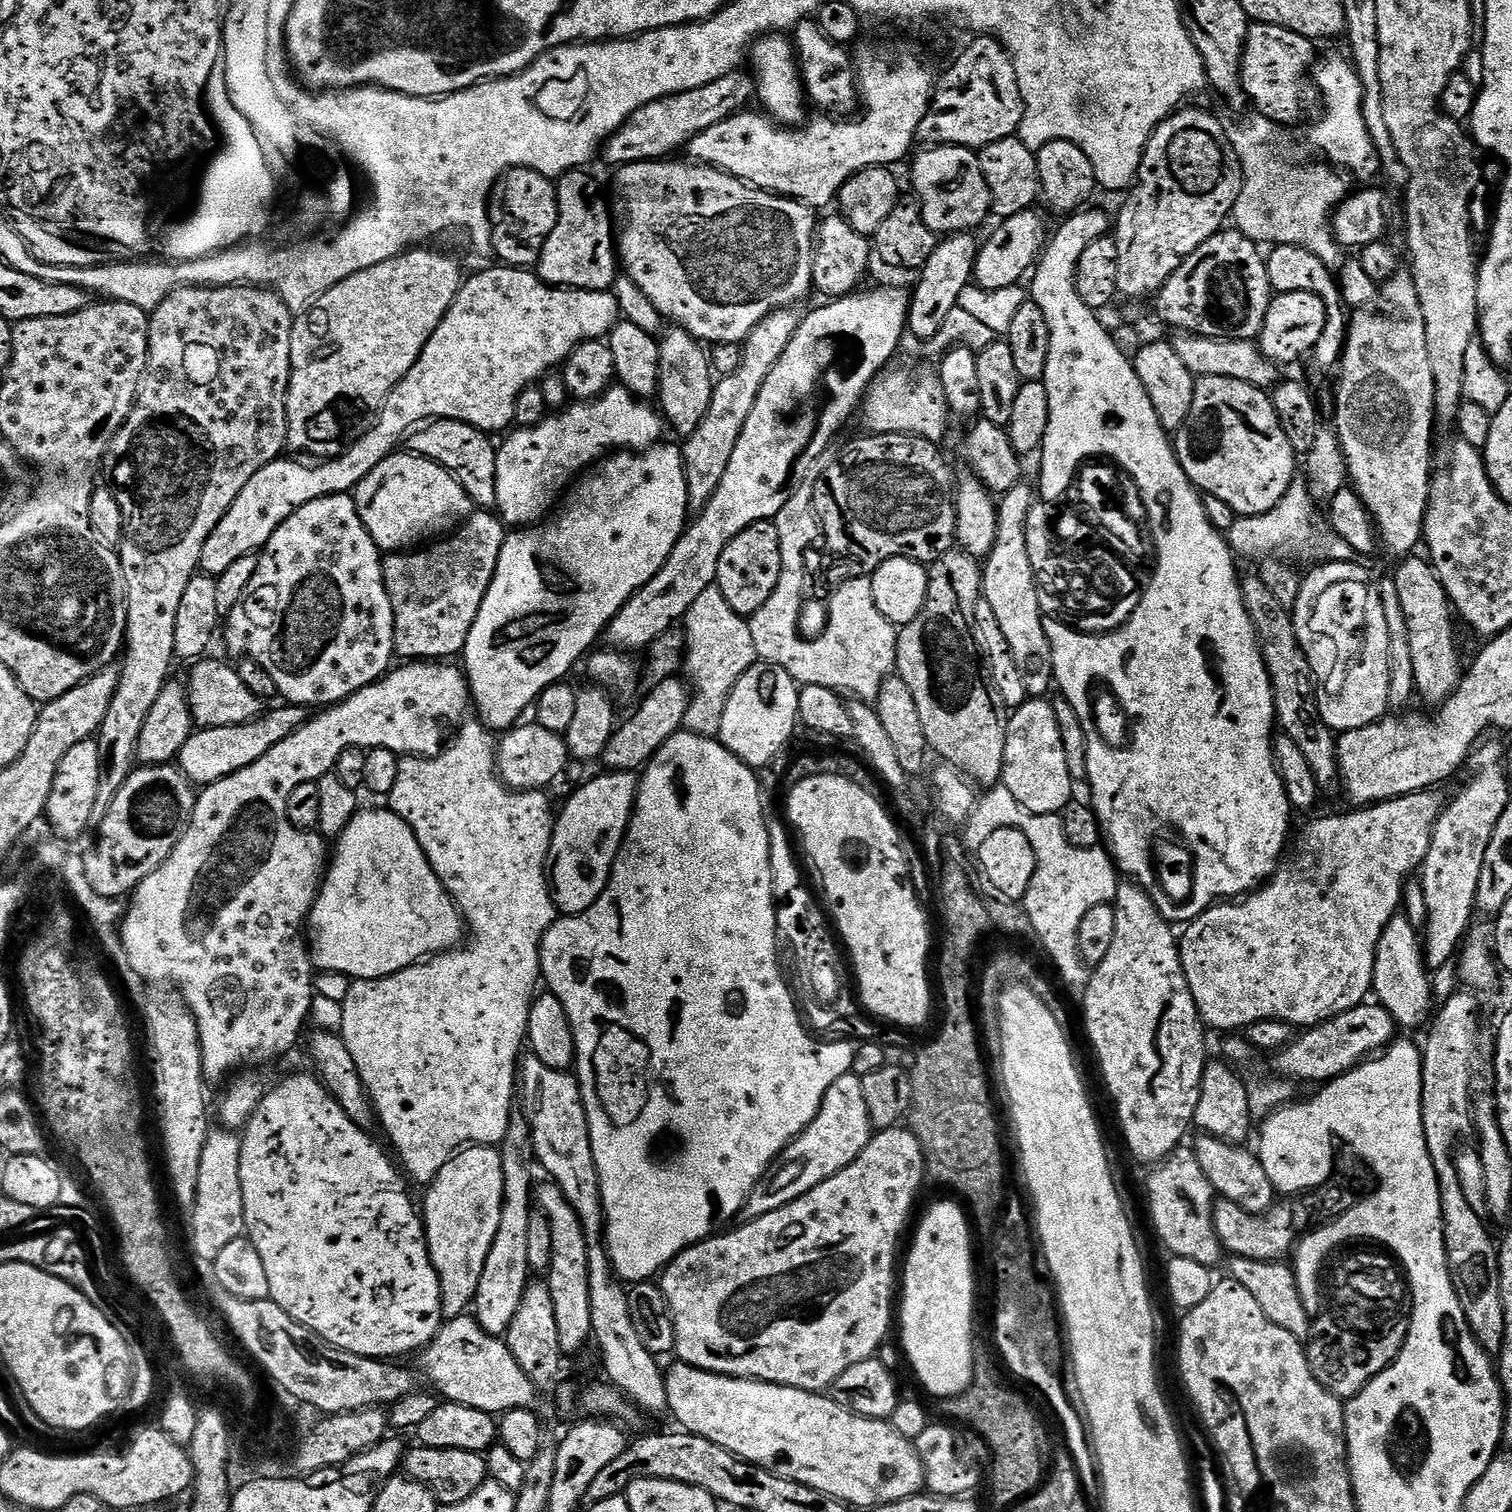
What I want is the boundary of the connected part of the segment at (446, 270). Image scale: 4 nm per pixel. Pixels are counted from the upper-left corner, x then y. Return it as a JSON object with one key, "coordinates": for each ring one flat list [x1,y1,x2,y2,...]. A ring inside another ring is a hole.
{"coordinates":[[409,250,403,256,395,256,389,260,380,258,378,262,369,263,366,270,358,270,350,274,338,286,326,290,316,299,316,303,303,313,293,323,292,337,290,338,290,362,292,363,292,377,288,383,288,443,289,449,296,452,309,452,312,458,335,458,355,446,365,434,375,428,376,421,380,418,380,411,384,408,384,403,388,401,388,396,406,378,406,374,418,362,426,342,434,334,434,330,442,322,442,318,450,310,450,306,456,300,456,295,460,293,460,285,466,279,466,272,460,269,460,264,452,256,443,256,440,252,424,252,428,250]]}

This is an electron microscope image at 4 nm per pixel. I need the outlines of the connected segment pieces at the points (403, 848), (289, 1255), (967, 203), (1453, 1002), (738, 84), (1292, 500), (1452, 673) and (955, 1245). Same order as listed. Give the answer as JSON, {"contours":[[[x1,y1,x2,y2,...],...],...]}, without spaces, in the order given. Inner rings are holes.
{"contours":[[[384,806,357,811,350,826,335,837,330,863,316,893,310,917,313,965,320,972,346,974,353,980,380,980,425,958,451,952,465,936,466,925,460,909,442,886,438,874,434,874,412,827]],[[315,1075,288,1076,277,1088,269,1087,260,1105,242,1129,242,1154,240,1155,240,1177,242,1178,242,1202,244,1203,244,1227,247,1239,252,1241,254,1250,262,1257,262,1267,266,1269,266,1279,270,1281,270,1299,294,1322,306,1326,311,1332,317,1332,327,1343,346,1350,350,1354,369,1356,375,1360,385,1358,404,1358,407,1352,419,1353,438,1334,445,1319,443,1302,440,1297,440,1278,432,1265,428,1253,427,1238,421,1213,412,1205,408,1197,405,1177,397,1161,384,1153,385,1145,371,1140,369,1133,359,1128,342,1110,342,1106,329,1094,327,1088]],[[955,144,928,146,923,151,924,153,912,164,912,188,916,191,913,192,915,199,920,202,922,218,926,218,926,226,930,226,930,230,937,234,955,234,976,230,984,219,989,219,992,211,990,186,986,186,979,155,973,149,958,148]],[[1459,990,1431,1017,1427,1029,1428,1041,1422,1044,1422,1130,1426,1134,1426,1150,1430,1150,1430,1162,1434,1162,1434,1170,1438,1178,1438,1190,1442,1202,1442,1222,1444,1223,1444,1249,1448,1259,1448,1269,1452,1275,1452,1285,1458,1294,1458,1302,1462,1306,1462,1314,1466,1314,1466,1322,1474,1334,1474,1338,1489,1354,1498,1354,1502,1350,1502,1297,1498,1295,1498,1258,1496,1257,1497,1241,1488,1233,1485,1217,1474,1214,1474,1210,1466,1203,1462,1185,1458,1182,1456,1143,1464,1140,1474,1132,1472,1123,1472,1055,1476,1052,1476,1035,1480,1032,1480,1020,1476,1011,1480,1004,1471,991]],[[737,70,723,75,716,82,710,82,706,86,698,87,697,90,679,92,676,95,668,95,666,98,643,104,615,135,608,138,602,150,602,156,605,156,610,163,616,164,615,166,623,166,638,161,662,160,673,155,674,150,683,149,702,130,709,129,710,126,717,125,718,122,722,122,730,116,737,115,749,105,747,103,751,99,755,99,757,93,755,77,751,73,745,72,744,70]],[[1298,474,1292,479,1290,490,1266,514,1257,516,1242,516,1236,519,1234,526,1228,533,1226,539,1232,545,1232,551,1237,557,1245,556,1248,560,1260,560,1259,562,1268,562,1273,558,1282,558,1288,554,1292,556,1324,556,1328,562,1352,562,1357,559,1356,552,1350,550,1347,542,1342,542,1336,533,1326,530,1322,536,1316,534,1314,520,1312,518,1312,503,1314,497,1308,486,1308,477,1304,474]],[[1413,554,1401,559,1394,579,1398,586,1398,602,1402,602,1402,614,1406,614,1406,631,1410,633,1416,696,1428,704,1439,706,1452,697,1460,685,1462,664,1460,668,1460,648,1456,645,1457,621,1446,590,1436,578,1436,571,1427,559,1419,560,1418,557]],[[944,1200,921,1218,908,1261,902,1264,904,1301,898,1304,898,1328,900,1324,904,1352,925,1390,939,1398,965,1392,972,1387,972,1375,976,1372,976,1348,972,1345,972,1315,976,1312,972,1236,968,1233,969,1217,957,1204]]]}

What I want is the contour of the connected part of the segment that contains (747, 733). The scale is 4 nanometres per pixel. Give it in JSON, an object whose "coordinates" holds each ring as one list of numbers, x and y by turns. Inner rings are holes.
{"coordinates":[[757,662,738,679,722,715,719,741,744,764,761,770,788,743,798,729,800,688,793,676,773,664]]}

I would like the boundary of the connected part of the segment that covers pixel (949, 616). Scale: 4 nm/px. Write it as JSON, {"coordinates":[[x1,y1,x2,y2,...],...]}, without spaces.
{"coordinates":[[953,550,946,553,942,558,938,558,935,564,928,568,928,597,924,603,924,608,914,618,914,622,903,625,899,629,896,638,896,667,899,679,906,682,910,694,914,694,914,703,918,706,918,715,922,717,922,730,926,730,926,742,933,753,941,756,943,763,950,768,957,768,958,771,967,776,973,785,987,790,995,788,1001,783,1004,774,1004,755,1006,754,1006,738,1008,719,1010,717,1009,709,1005,708,1002,698,986,679,986,668,980,658,980,651,976,645,976,640,972,636,972,615,976,609,976,604,982,599,982,564,977,557,968,555,967,552]]}

